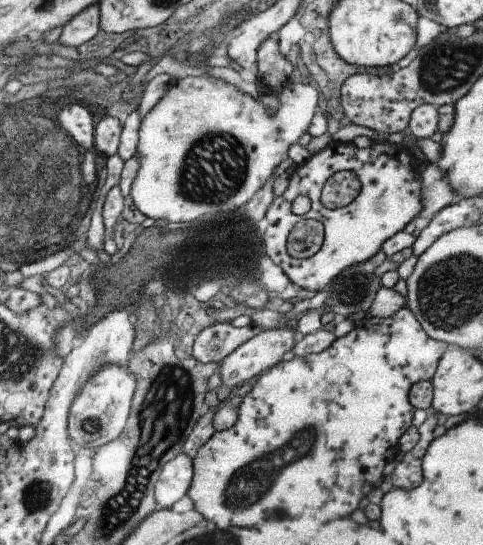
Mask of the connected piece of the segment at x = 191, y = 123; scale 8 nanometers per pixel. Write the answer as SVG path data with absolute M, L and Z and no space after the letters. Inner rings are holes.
M201 75L200 77L182 77L171 82L169 89L157 104L150 109L150 112L141 119L139 128L139 143L137 146L137 154L140 159L140 168L137 176L131 186L130 196L136 205L136 208L154 220L168 220L168 222L191 222L202 218L204 214L216 214L224 211L236 210L244 206L262 187L263 184L272 177L274 170L282 160L288 157L288 148L294 143L298 143L298 139L302 134L307 132L312 117L318 111L318 91L314 87L304 85L302 83L294 85L286 85L279 92L280 107L274 116L266 113L264 105L249 94L245 94L236 85L231 85L222 79L211 77L210 75Z

